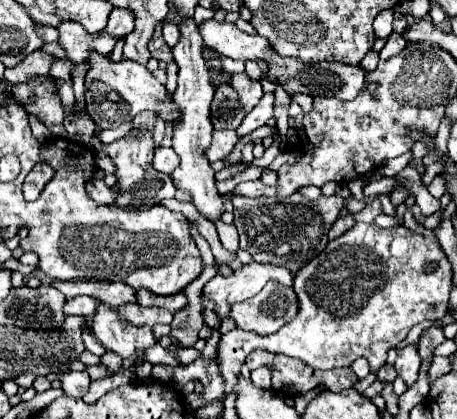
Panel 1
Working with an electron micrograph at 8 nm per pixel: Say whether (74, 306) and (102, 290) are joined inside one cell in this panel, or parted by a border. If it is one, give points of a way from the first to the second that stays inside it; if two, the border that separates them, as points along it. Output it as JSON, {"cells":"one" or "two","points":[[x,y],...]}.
{"cells":"two","points":[[67,300],[73,299],[74,297],[80,295],[87,295],[96,298],[101,303]]}

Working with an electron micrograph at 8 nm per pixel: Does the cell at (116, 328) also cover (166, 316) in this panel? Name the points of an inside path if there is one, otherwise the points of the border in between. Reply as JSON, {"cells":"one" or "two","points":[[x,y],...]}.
{"cells":"two","points":[[117,308],[119,316],[123,318],[124,321],[127,321],[128,323],[135,325],[136,327],[148,326],[152,328]]}

